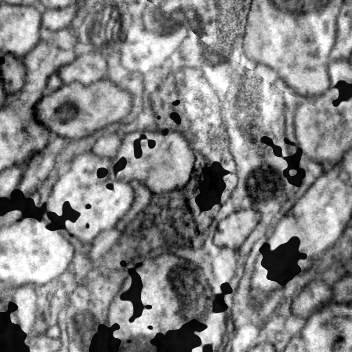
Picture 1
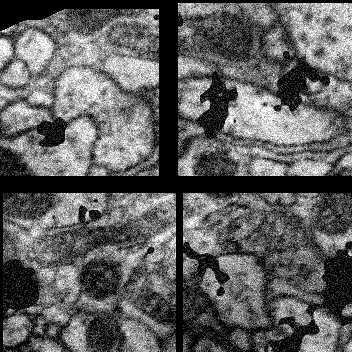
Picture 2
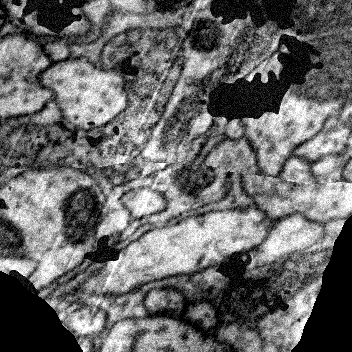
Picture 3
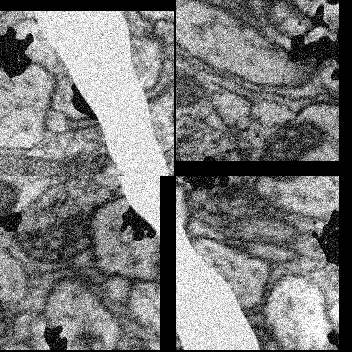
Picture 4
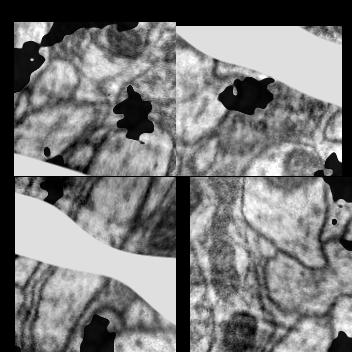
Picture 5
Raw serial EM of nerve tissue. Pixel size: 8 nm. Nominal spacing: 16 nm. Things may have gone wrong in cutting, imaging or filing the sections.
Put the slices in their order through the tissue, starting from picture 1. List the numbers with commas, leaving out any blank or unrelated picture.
1, 4, 2, 5, 3

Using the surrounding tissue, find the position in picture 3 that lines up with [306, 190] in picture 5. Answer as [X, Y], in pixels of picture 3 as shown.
[312, 106]

